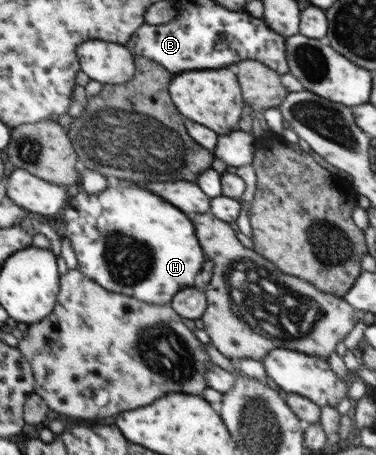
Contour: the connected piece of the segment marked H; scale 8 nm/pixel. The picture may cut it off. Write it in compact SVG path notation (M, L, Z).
M110 182L97 194L74 191L65 206L63 222L65 238L71 241L79 271L111 292L132 296L149 304L169 304L177 292L197 285L198 275L207 259L199 244L193 221L169 201L139 184Z

